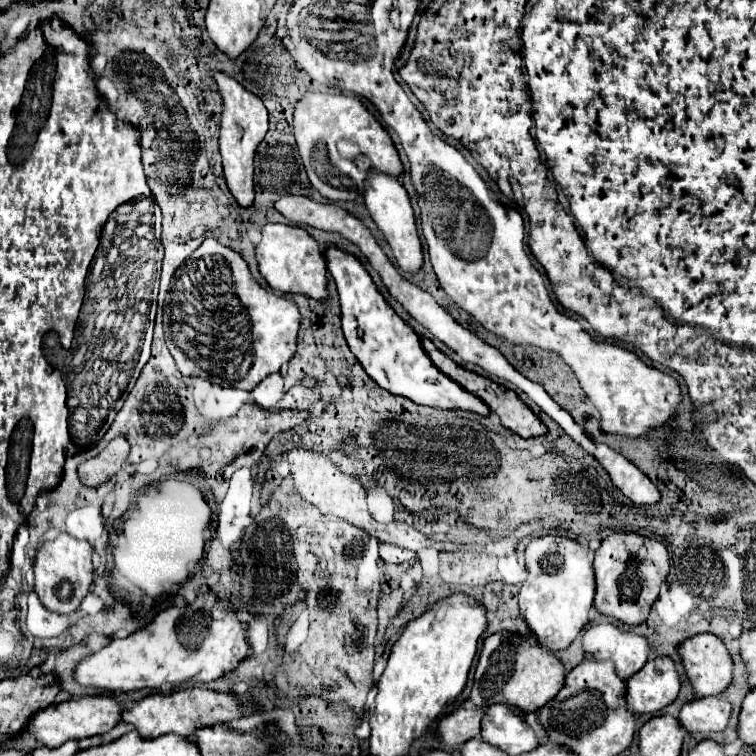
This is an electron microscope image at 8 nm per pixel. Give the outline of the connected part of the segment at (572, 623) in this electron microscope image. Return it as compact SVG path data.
M541 535L527 543L525 547L525 563L527 563L527 579L519 591L519 607L529 623L535 639L547 647L549 651L561 651L571 645L571 641L579 635L579 631L589 621L589 609L593 607L595 597L595 573L593 573L593 551L577 539L563 535Z

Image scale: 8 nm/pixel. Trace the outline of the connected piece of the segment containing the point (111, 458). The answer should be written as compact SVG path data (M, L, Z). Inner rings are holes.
M117 435L117 439L113 439L105 451L79 465L79 479L89 487L97 487L121 469L127 455L129 443L123 439L123 435Z

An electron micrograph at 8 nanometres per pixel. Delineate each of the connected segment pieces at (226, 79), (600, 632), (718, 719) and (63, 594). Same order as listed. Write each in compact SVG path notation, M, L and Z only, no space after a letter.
M217 71L215 81L223 97L223 113L219 129L219 151L223 157L223 173L235 201L241 207L249 207L253 203L253 155L257 145L263 141L267 133L267 109L257 95L249 93L229 75Z
M615 623L589 627L583 635L583 649L593 659L613 661L623 681L641 671L651 653L651 645L645 637L625 631Z
M721 697L693 699L683 705L679 713L681 725L689 733L709 733L723 731L731 715L731 703Z
M61 533L53 541L45 541L37 551L35 561L35 593L39 595L41 603L55 613L71 613L79 607L81 599L89 593L89 587L85 585L85 579L79 577L79 573L91 573L93 581L93 563L91 563L93 547L89 541L75 539L67 533Z

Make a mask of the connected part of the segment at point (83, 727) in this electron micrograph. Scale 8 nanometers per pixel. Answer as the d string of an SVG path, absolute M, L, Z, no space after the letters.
M83 697L83 699L71 699L63 703L49 705L47 709L37 711L27 729L35 735L37 741L41 741L45 747L61 747L65 741L81 741L93 735L103 735L111 731L121 721L121 705L113 697Z

